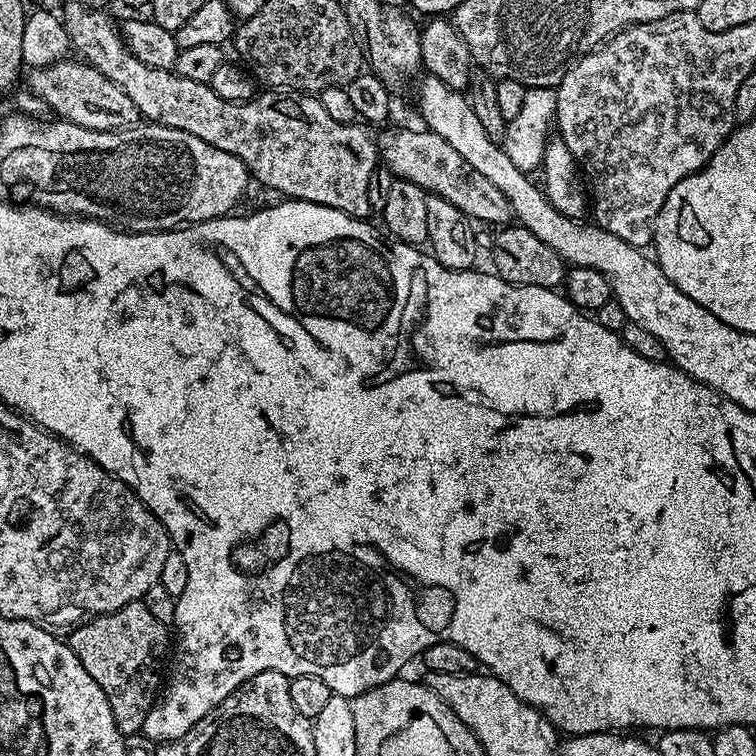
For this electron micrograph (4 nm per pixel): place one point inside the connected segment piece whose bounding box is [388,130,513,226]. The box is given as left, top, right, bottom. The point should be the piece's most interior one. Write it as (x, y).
(424, 158)

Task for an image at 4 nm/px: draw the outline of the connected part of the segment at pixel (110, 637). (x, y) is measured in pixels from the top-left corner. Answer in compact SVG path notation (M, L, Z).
M135 600L113 612L85 619L71 629L72 637L66 643L86 666L86 674L98 682L102 694L110 704L114 722L124 738L143 733L150 710L162 692L160 671L164 668L164 655L169 655L169 629L150 614L143 600Z

